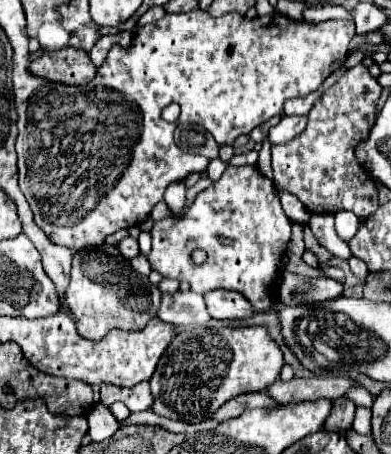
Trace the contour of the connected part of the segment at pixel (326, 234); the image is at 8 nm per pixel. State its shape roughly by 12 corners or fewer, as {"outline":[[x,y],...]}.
{"outline":[[312,214],[309,225],[316,241],[332,255],[350,257],[334,229],[334,215]]}

